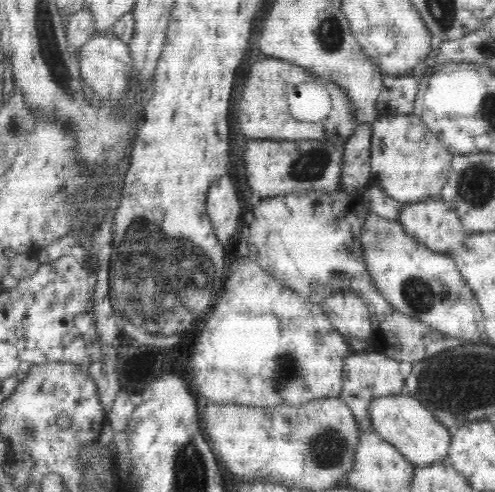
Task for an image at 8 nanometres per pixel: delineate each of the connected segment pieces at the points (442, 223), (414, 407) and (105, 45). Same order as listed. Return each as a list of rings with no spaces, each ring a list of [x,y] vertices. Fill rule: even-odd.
[[[434,198],[421,201],[420,203],[404,203],[403,210],[400,211],[398,221],[405,231],[412,235],[420,244],[427,245],[429,249],[439,253],[450,253],[460,248],[462,240],[467,233],[462,230],[459,216],[450,210],[444,200]]]
[[[390,395],[376,398],[368,404],[368,419],[371,430],[382,440],[392,444],[415,468],[427,467],[446,461],[452,430],[444,427],[416,398],[406,395]]]
[[[112,32],[103,35],[94,34],[84,46],[81,46],[76,59],[82,81],[100,99],[112,101],[126,91],[128,80],[130,80],[128,72],[132,68],[132,57],[128,51],[127,43],[122,42]]]

